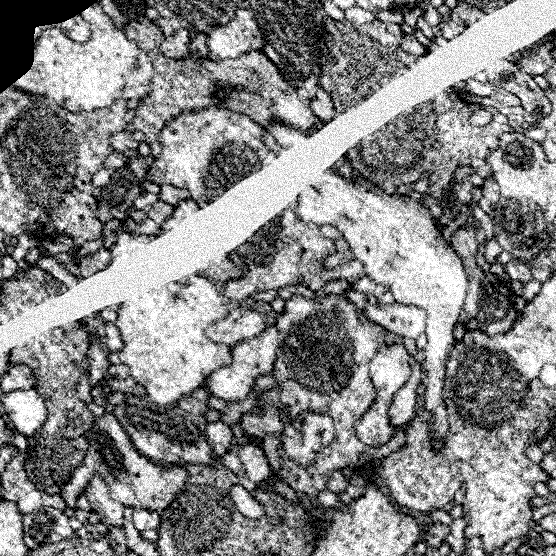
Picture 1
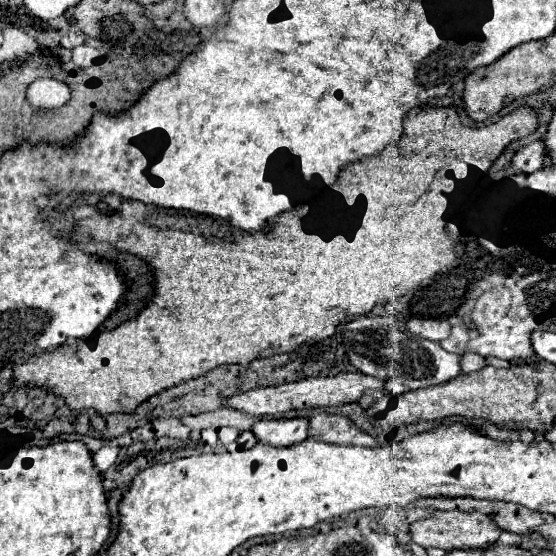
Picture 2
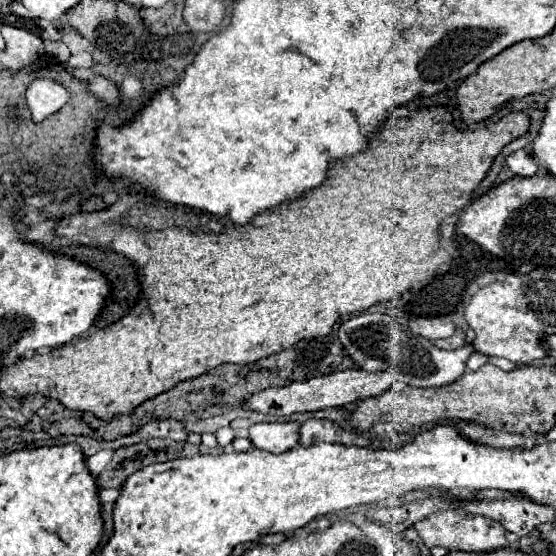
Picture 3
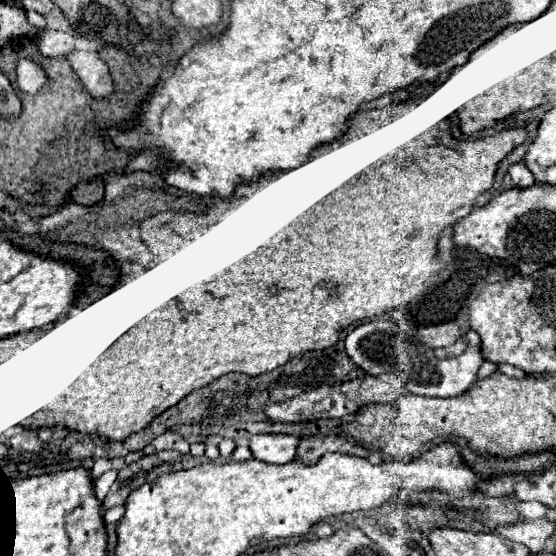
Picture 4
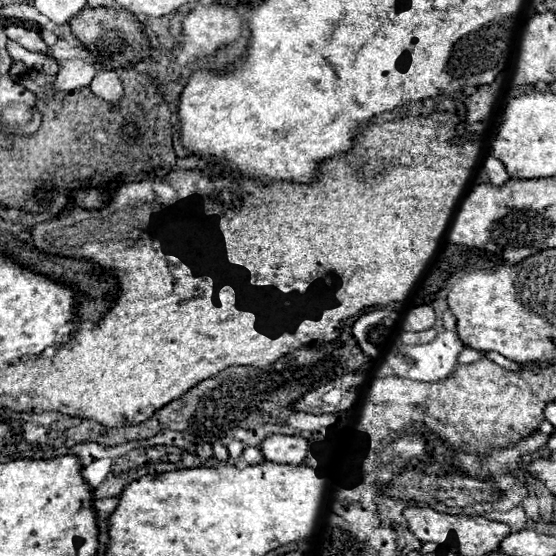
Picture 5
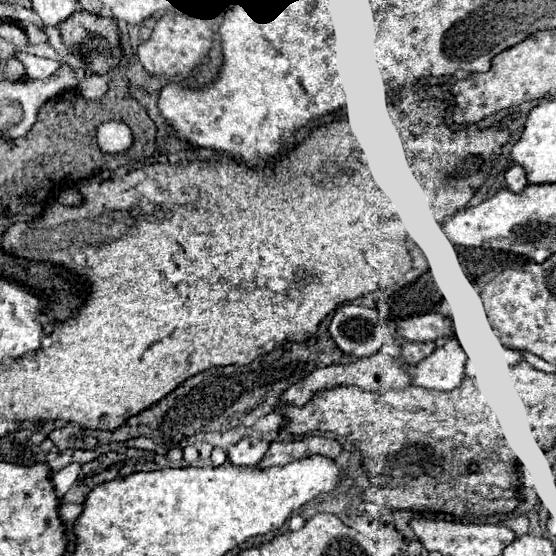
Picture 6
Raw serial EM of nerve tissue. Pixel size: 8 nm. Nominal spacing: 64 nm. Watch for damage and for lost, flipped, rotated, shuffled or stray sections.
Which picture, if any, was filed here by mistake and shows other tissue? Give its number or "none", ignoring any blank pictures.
1

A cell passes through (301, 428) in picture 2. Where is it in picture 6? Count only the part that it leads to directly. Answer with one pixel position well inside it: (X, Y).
(249, 452)

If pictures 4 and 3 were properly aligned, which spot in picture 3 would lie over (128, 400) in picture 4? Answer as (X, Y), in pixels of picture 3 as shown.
(117, 383)

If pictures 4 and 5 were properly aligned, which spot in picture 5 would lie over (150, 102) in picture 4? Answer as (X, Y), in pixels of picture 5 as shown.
(166, 117)

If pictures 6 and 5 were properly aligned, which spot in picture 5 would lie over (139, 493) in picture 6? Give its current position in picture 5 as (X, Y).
(166, 494)

